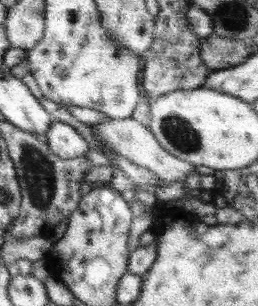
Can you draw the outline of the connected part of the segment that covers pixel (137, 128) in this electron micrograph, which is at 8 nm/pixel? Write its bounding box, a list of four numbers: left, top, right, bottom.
[89,118,196,185]

